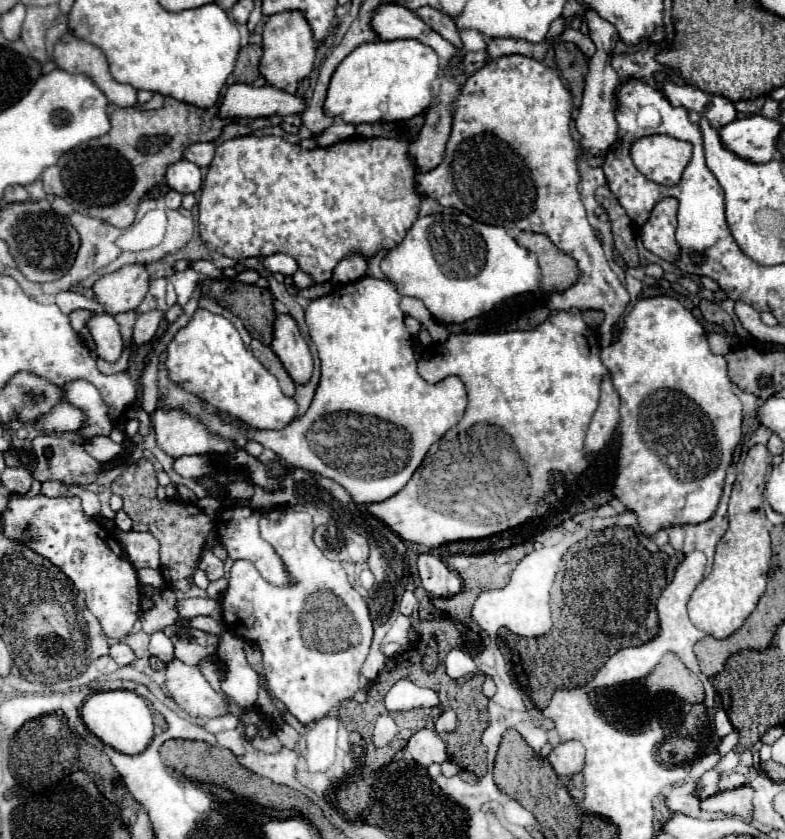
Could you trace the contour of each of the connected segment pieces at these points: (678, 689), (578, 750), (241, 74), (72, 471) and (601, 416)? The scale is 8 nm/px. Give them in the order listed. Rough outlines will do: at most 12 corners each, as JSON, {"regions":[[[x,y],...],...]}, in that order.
{"regions":[[[672,652],[646,676],[650,692],[704,702],[702,682]],[[558,744],[548,756],[560,778],[584,770],[584,746]],[[248,44],[240,50],[227,86],[264,86],[260,74],[262,48]],[[62,436],[32,440],[34,478],[88,486],[100,462]],[[610,374],[602,378],[600,406],[584,440],[596,456],[618,424],[620,398]]]}

